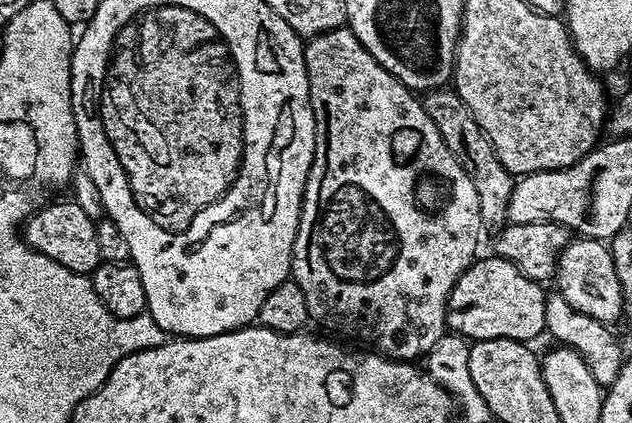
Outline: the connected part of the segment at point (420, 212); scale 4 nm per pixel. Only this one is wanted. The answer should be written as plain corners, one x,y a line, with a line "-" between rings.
343,25
335,31
313,36
305,44
304,50
310,104
314,110
314,160
306,178
306,192
302,195
302,212
294,242
293,282
300,285
313,322
318,322
330,331
339,331
350,339
359,339
370,346
367,348
388,359
421,360
430,354
436,341
447,334
446,306
450,294
456,281
479,254
478,238
484,235
484,228
480,221
480,197
476,197
476,185
472,185
468,173
450,152
448,145
444,145
444,137
440,137
440,129
436,129
432,117
428,117
428,113
422,108
421,98
405,87
396,76
388,73
388,69
384,69
384,65
380,65
380,61
376,61
376,57
372,57
372,53
368,53
364,45
360,45
349,26

